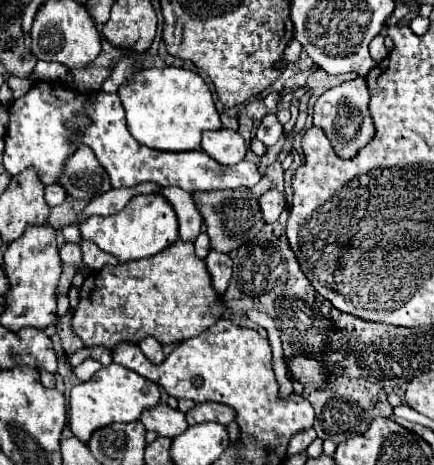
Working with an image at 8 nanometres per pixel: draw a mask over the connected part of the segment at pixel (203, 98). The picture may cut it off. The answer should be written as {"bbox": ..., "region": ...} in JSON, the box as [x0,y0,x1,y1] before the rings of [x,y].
{"bbox":[118,68,220,150],"region":[[[146,68],[138,72],[128,86],[118,90],[122,106],[126,110],[126,122],[130,134],[156,150],[198,150],[204,130],[220,130],[220,114],[214,106],[210,86],[198,72],[184,68]]]}

